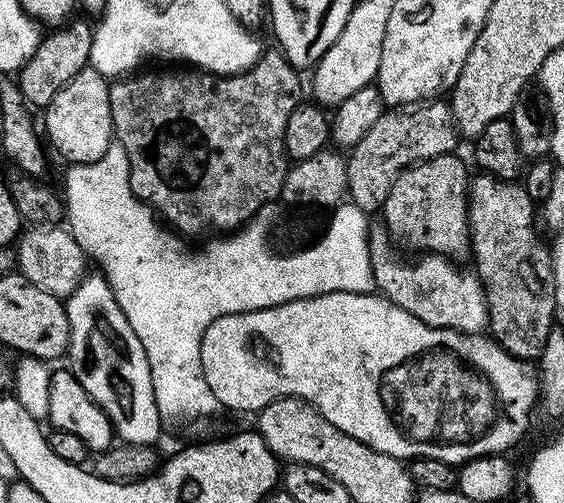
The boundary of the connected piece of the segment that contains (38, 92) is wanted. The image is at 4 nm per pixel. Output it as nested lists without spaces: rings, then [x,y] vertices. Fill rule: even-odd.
[[[72,18],[58,29],[52,30],[55,31],[52,35],[44,34],[39,40],[33,57],[29,57],[29,61],[25,61],[25,65],[17,73],[21,93],[32,108],[45,109],[49,101],[57,97],[62,87],[69,85],[69,81],[77,77],[77,73],[81,73],[89,66],[95,32],[92,24],[87,24],[88,20],[83,19]]]

